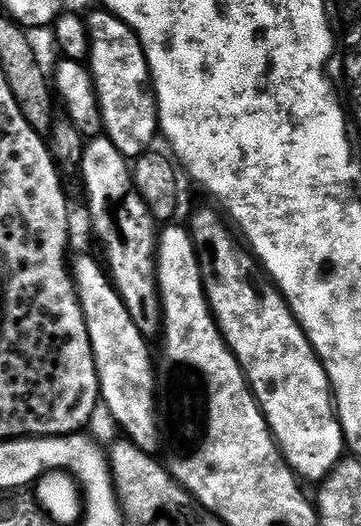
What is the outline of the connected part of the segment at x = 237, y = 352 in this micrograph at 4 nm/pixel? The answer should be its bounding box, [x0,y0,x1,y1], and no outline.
[189,207,345,480]

